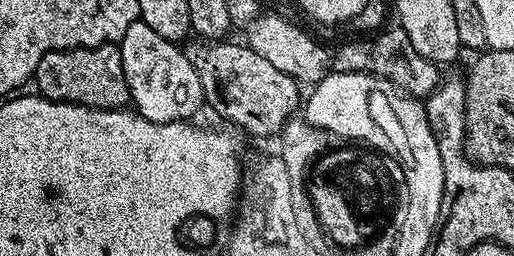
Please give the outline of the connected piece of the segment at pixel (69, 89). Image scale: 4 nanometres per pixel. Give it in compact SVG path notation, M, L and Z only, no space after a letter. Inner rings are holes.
M116 44L46 52L46 56L38 60L34 86L40 97L51 102L73 102L79 106L91 106L94 110L123 110L130 102L122 72L122 56Z

